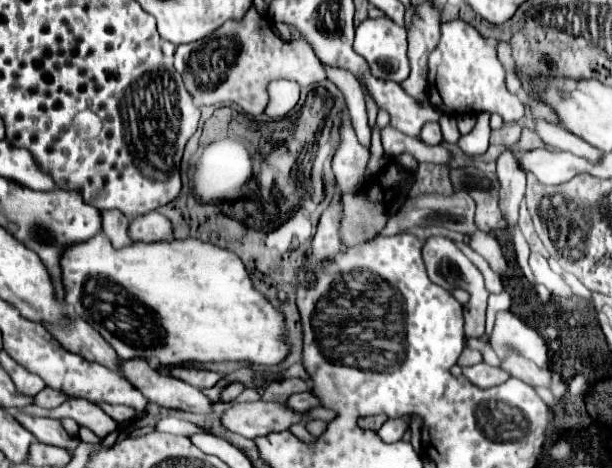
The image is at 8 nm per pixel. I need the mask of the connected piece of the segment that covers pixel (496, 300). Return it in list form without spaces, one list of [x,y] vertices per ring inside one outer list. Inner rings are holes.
[[[503,290],[499,294],[490,294],[488,298],[487,311],[486,311],[486,327],[485,334],[490,338],[493,331],[495,315],[498,308],[507,308],[509,301],[509,309],[511,307],[511,296]]]

